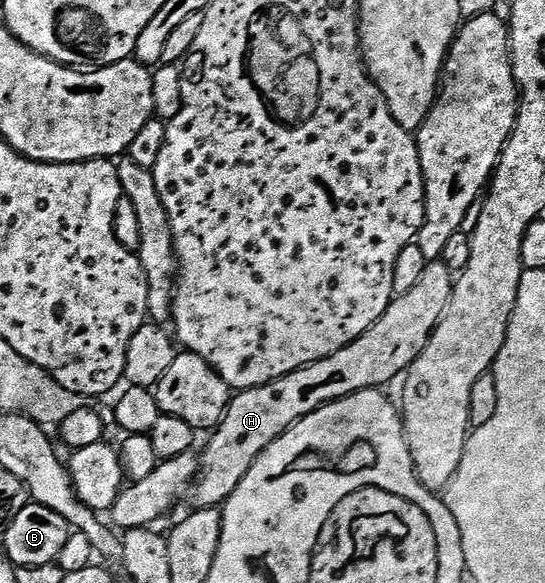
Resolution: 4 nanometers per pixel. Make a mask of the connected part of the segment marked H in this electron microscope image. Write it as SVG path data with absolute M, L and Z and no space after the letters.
M427 264L416 287L407 293L397 294L384 315L380 315L380 319L376 319L376 323L364 331L360 339L348 343L348 347L340 347L340 351L308 367L300 367L272 383L235 392L218 428L209 434L206 450L200 453L198 475L188 490L191 506L194 509L213 509L225 505L264 447L280 439L288 427L312 415L312 411L356 391L382 389L389 381L397 377L399 380L418 358L420 351L424 351L438 320L450 306L455 278L452 273L450 277L449 267L442 264Z

